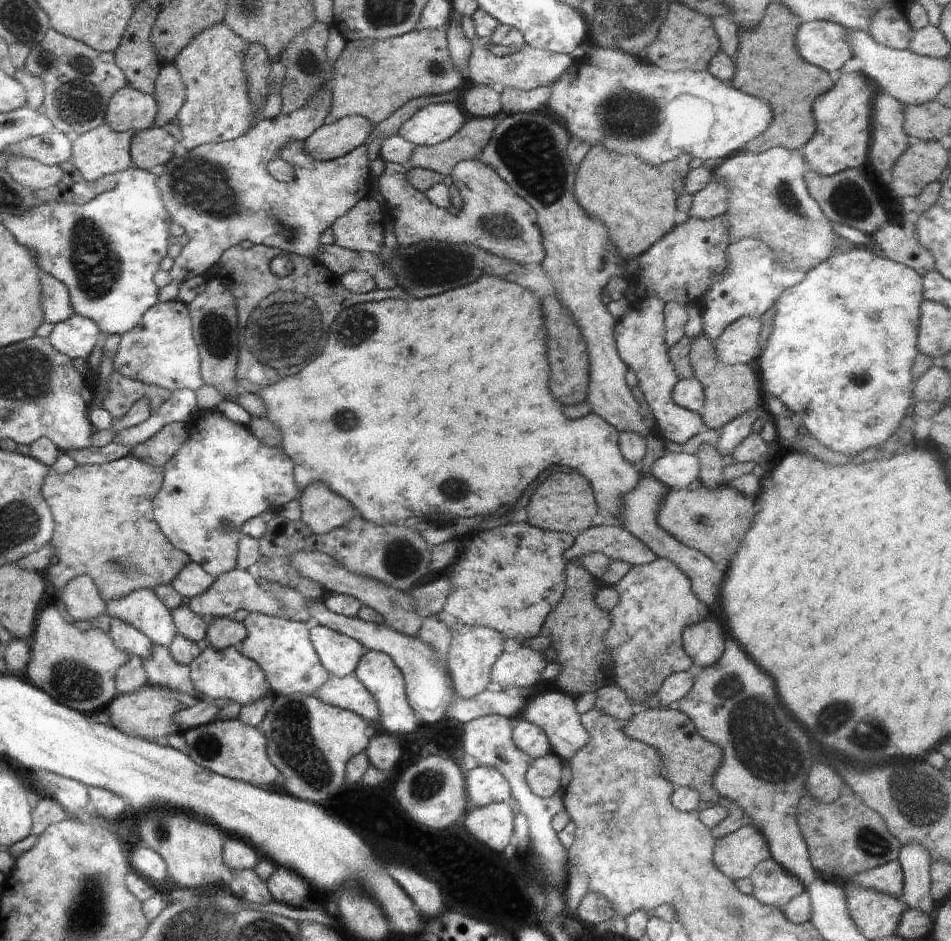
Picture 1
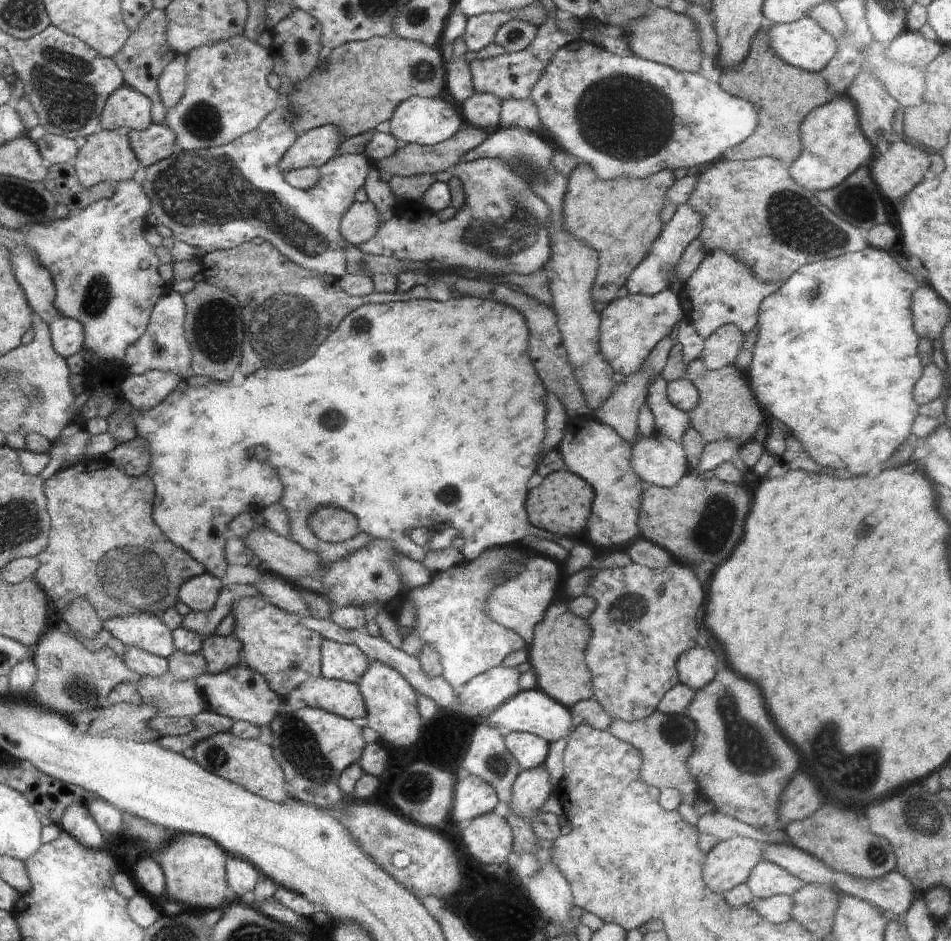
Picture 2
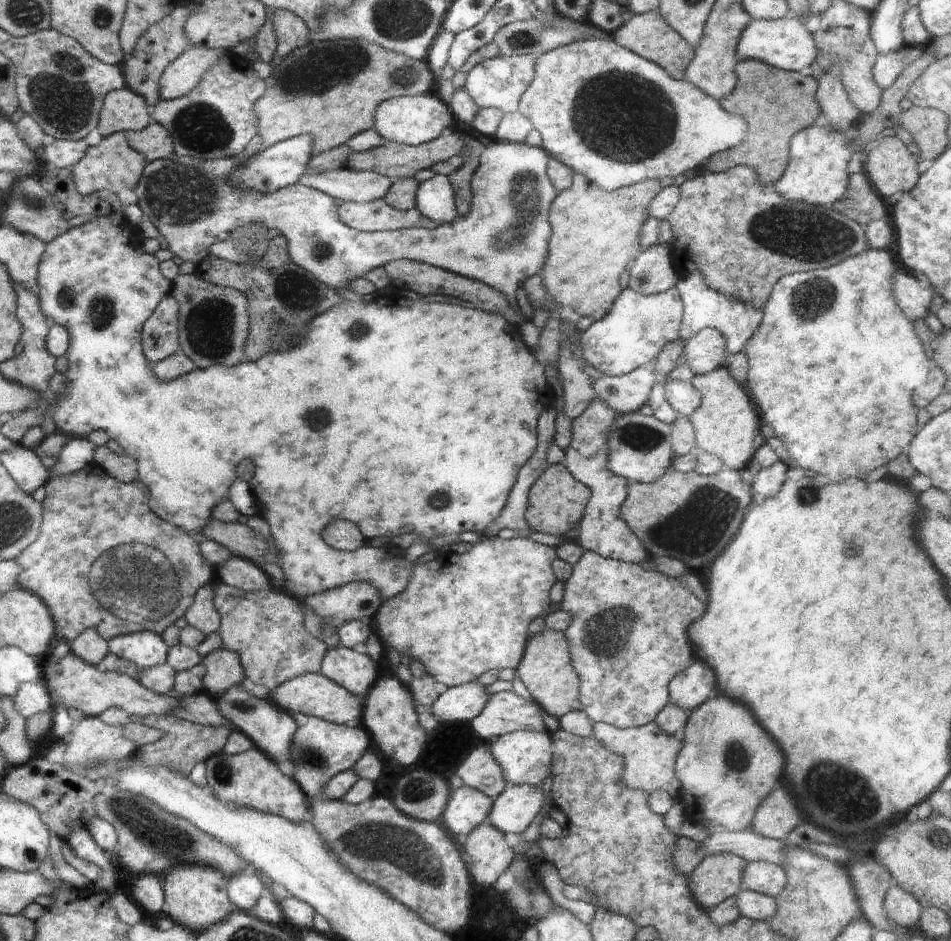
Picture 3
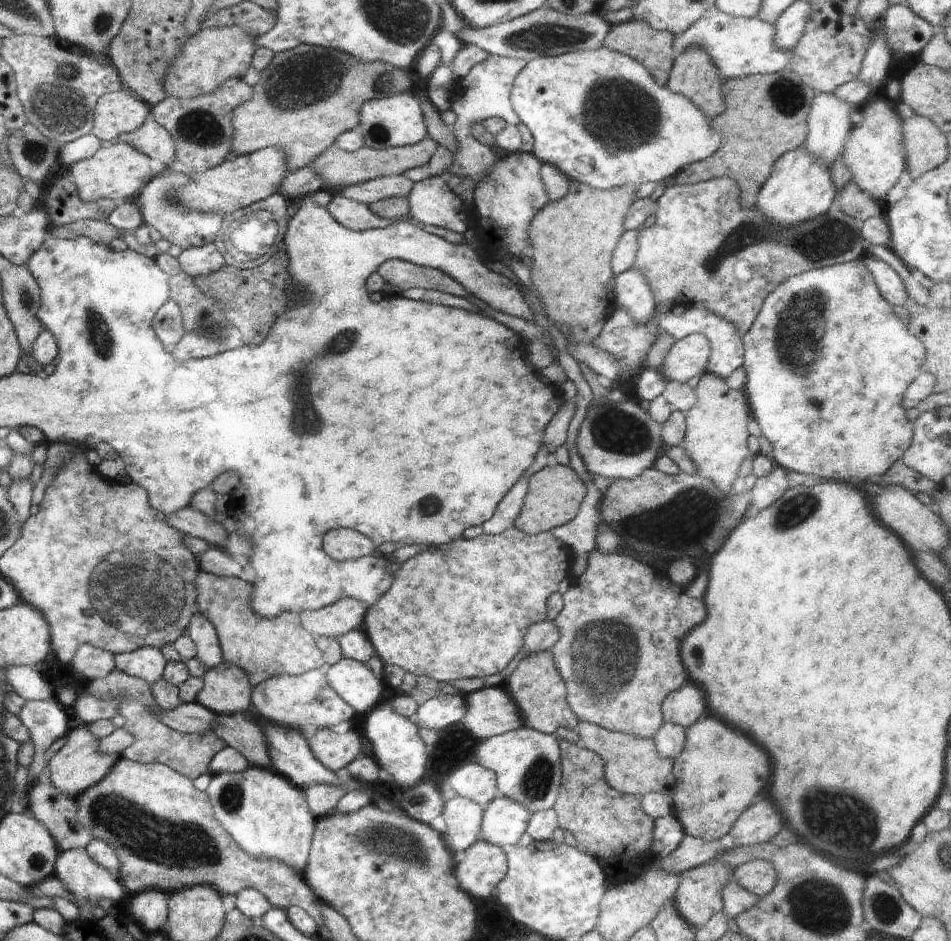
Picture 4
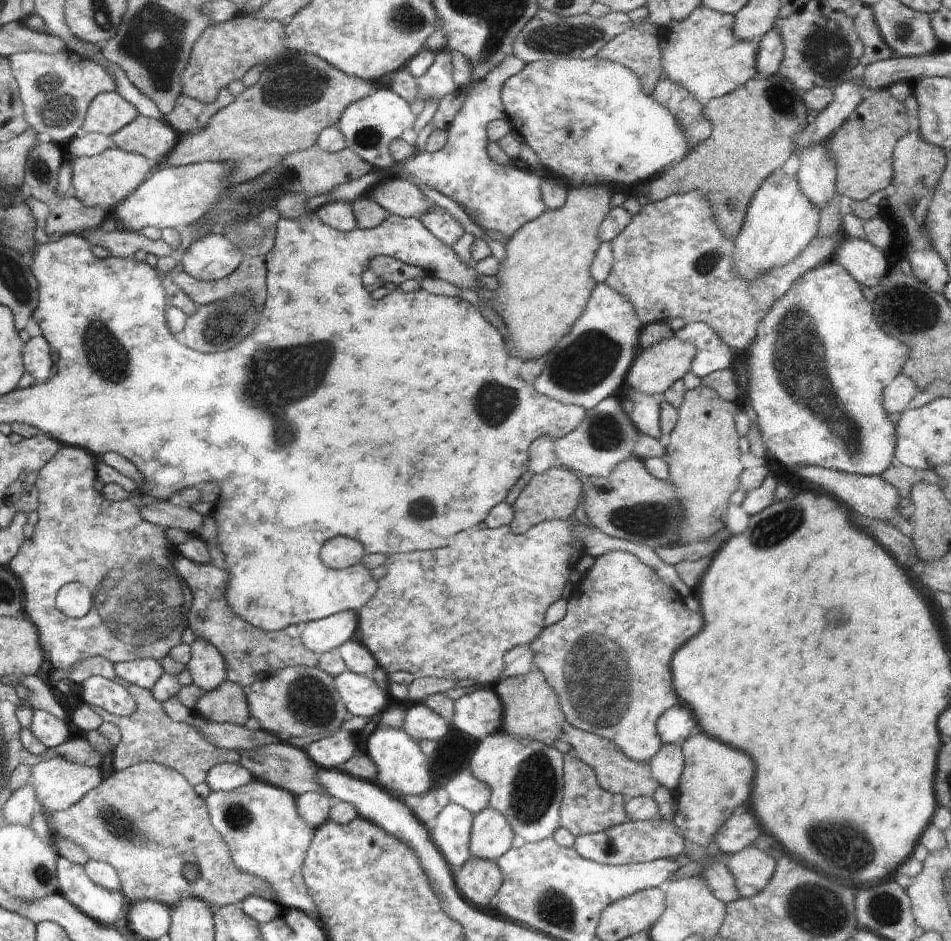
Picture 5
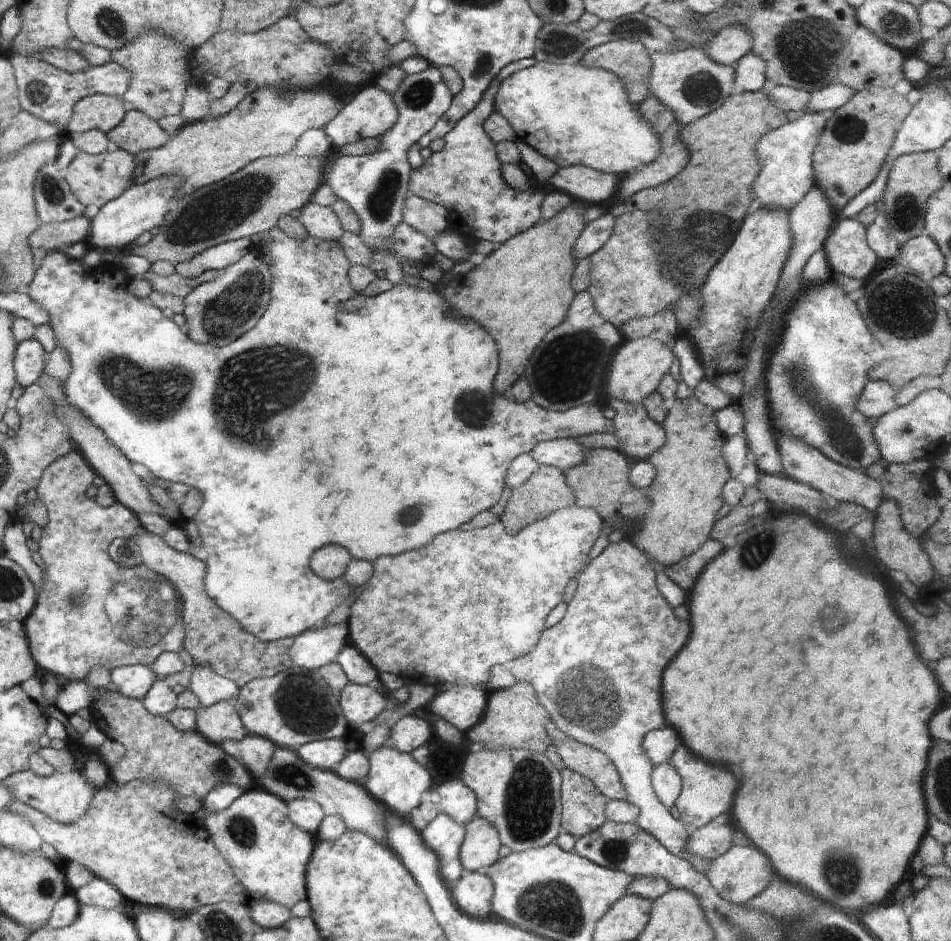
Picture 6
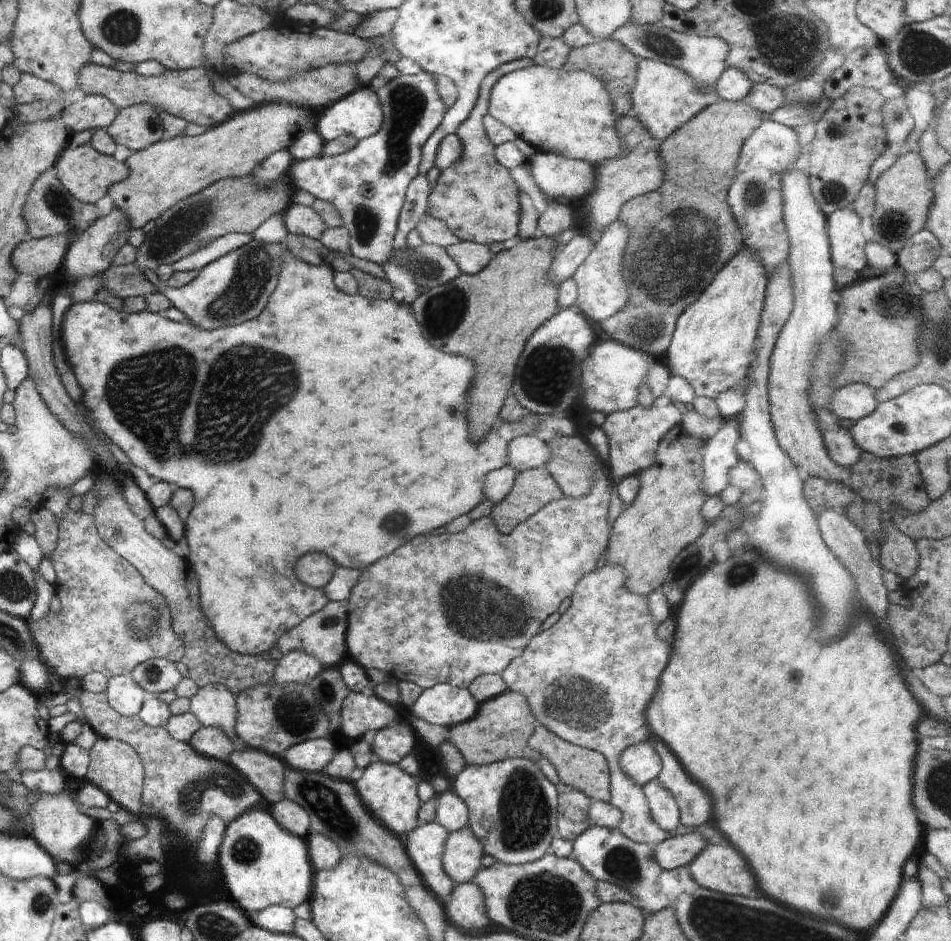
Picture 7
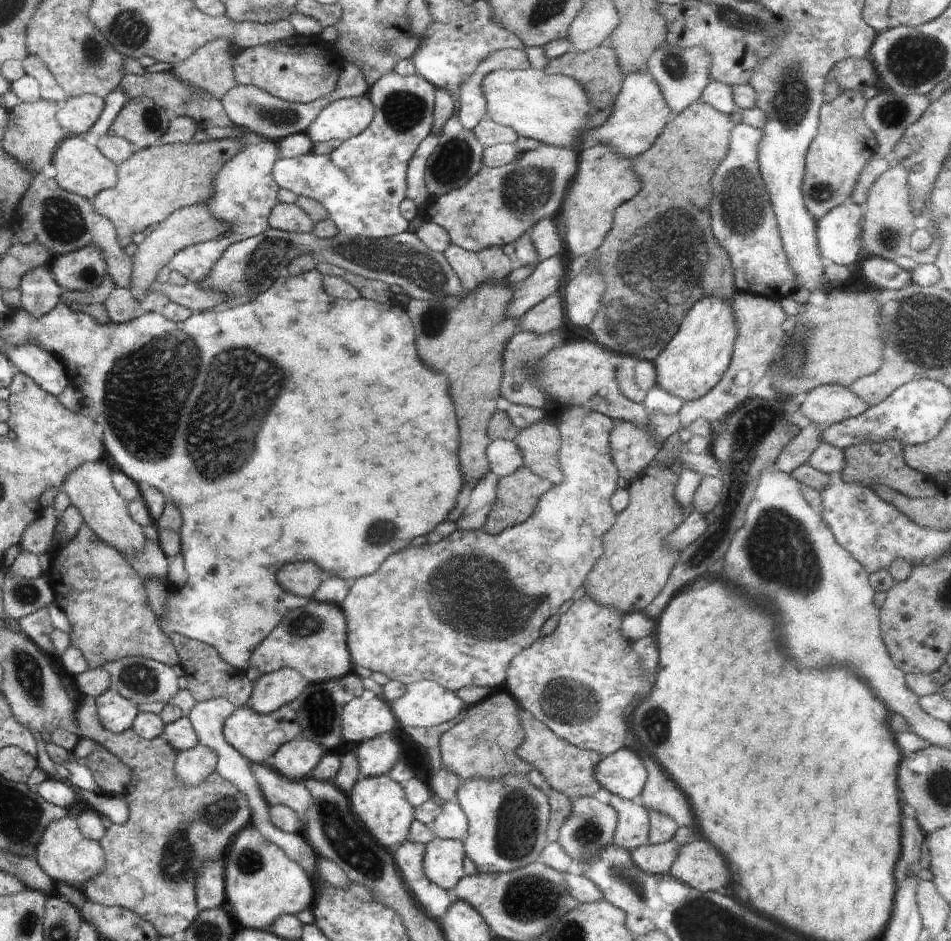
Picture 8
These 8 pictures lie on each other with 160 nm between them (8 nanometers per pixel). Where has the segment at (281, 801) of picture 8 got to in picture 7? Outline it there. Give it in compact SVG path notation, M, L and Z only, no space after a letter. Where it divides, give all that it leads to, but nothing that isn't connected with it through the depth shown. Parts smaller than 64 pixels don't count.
M248 746L229 756L229 760L249 783L269 802L270 806L284 798L285 766L281 757Z

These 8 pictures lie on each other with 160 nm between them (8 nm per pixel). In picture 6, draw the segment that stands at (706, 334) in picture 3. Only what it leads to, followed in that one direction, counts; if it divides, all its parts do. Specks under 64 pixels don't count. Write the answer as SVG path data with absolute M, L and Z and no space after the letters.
M652 338L625 339L610 360L606 383L601 390L604 390L609 398L616 398L616 400L630 402L630 404L641 404L644 398L656 391L662 376L669 373L674 356L673 350L658 340L652 340Z

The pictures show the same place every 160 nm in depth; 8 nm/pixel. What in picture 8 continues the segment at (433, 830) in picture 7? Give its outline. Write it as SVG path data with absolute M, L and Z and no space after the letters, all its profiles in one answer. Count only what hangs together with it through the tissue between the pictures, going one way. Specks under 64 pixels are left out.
M404 841L391 852L404 882L416 894L416 904L420 904L420 908L428 916L440 920L452 902L447 890L432 882L425 873L425 845Z

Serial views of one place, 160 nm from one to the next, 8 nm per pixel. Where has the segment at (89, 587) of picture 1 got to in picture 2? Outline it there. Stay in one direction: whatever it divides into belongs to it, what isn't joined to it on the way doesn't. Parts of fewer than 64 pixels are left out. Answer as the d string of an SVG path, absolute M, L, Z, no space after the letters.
M84 598L74 600L68 608L68 614L64 612L62 615L62 620L69 624L72 634L87 647L103 630L103 624L94 608Z

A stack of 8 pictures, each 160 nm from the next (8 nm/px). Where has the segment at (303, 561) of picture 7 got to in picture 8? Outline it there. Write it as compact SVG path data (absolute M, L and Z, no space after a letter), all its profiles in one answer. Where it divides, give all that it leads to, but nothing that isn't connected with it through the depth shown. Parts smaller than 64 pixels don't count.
M294 562L294 564L284 564L276 574L276 578L288 592L312 598L318 587L328 578L328 574L312 562Z

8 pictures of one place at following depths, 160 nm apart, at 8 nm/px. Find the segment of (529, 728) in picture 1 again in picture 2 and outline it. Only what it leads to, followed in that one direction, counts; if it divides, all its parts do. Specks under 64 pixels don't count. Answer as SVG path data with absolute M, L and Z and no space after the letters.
M512 732L504 740L506 750L520 766L520 773L545 765L550 745L546 740L526 732Z

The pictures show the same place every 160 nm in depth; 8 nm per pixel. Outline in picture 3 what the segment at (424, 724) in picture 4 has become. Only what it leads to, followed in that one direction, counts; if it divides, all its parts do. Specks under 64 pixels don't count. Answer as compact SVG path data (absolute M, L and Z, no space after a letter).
M475 682L448 687L448 690L434 702L430 712L441 722L472 721L489 702L491 695L485 686Z

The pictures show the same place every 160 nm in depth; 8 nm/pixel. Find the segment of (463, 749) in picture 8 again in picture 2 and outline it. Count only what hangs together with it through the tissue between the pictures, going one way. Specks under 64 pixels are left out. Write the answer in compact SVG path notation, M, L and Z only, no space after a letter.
M562 594L556 598L544 612L544 619L534 628L534 641L528 646L528 659L536 674L536 688L566 708L575 706L582 700L594 697L590 684L590 670L584 662L584 650L590 640L590 626L587 620L574 616L567 605L568 600Z

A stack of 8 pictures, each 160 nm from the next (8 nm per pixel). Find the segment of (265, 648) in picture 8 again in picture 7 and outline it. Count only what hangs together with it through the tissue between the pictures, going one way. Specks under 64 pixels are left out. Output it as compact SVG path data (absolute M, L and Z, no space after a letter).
M330 601L320 611L312 614L300 624L294 625L288 632L285 632L279 639L276 647L279 647L283 654L290 651L304 651L316 657L326 667L338 667L346 658L347 644L346 636L346 603Z

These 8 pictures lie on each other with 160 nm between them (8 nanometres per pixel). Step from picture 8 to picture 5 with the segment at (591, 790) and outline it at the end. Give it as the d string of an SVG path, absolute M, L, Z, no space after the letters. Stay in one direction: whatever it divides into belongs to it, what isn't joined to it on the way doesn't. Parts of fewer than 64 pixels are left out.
M562 722L562 728L566 741L573 749L572 752L580 762L584 762L584 764L588 764L592 768L602 790L622 796L626 800L635 797L650 798L653 796L659 786L658 782L652 778L652 774L650 774L649 764L628 760L622 754L622 750L618 750L610 740L604 740L604 738L600 738L596 734L582 732L582 730L578 730L578 728L574 728L574 726L570 726L566 722Z

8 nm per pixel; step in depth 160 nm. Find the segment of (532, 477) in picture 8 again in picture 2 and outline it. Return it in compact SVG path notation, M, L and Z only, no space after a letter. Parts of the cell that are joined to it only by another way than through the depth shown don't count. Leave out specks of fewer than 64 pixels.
M566 469L547 475L539 486L527 493L525 510L531 526L546 530L560 537L572 538L582 532L590 518L593 488L580 475Z

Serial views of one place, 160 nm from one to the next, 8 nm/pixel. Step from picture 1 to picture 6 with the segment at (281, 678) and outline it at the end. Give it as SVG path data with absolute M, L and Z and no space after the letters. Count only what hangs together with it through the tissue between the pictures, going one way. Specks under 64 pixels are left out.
M143 527L140 528L140 534L136 534L130 540L139 548L141 565L164 576L180 595L183 602L182 622L185 631L183 648L191 656L194 666L196 664L210 666L214 674L229 678L239 688L256 678L272 677L292 667L288 650L295 638L262 642L252 634L244 632L234 618L224 614L224 610L218 608L216 602L209 598L204 588L206 577L204 562L188 553L173 550L160 535L152 534Z

